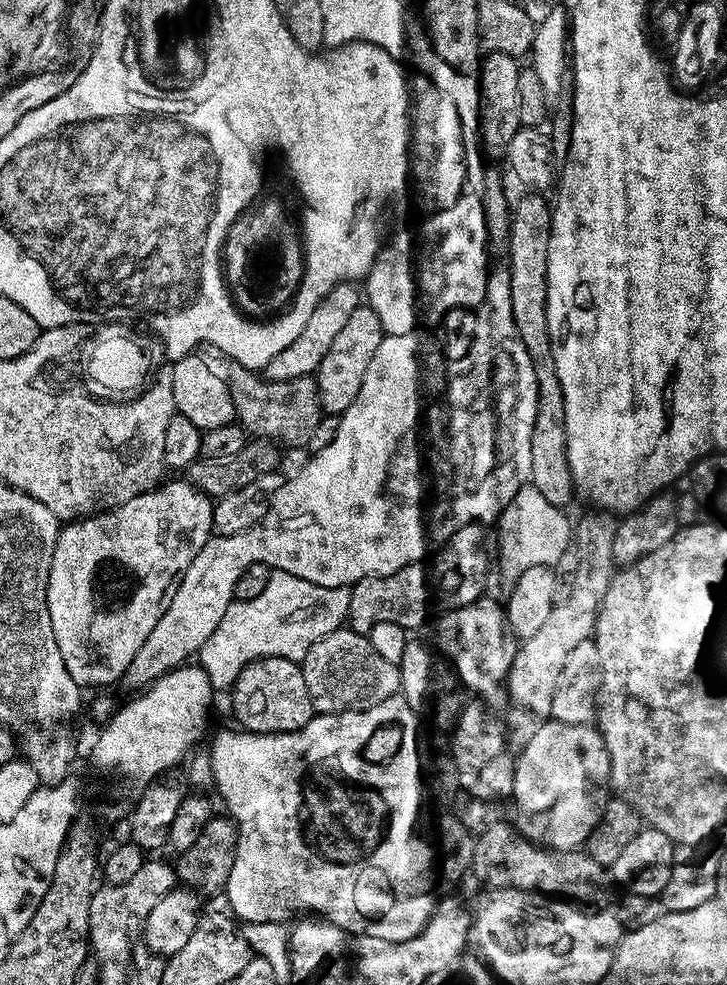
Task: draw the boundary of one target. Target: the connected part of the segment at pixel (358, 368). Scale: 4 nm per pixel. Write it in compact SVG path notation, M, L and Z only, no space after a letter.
M361 306L354 310L354 314L350 314L350 322L342 326L326 358L322 358L314 373L320 407L327 415L339 417L350 406L350 402L358 398L358 390L362 390L362 378L366 378L366 370L370 367L370 358L374 358L374 350L378 350L384 338L382 322L378 322L378 314L374 314L372 308Z

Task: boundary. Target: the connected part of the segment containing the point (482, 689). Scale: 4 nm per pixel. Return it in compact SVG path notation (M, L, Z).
M485 594L466 606L439 613L430 624L431 643L435 651L452 665L457 681L469 693L477 692L480 695L477 697L489 708L500 710L508 703L508 675L516 657L518 640L508 627L505 605L501 601L499 604L498 601L491 600L490 596Z

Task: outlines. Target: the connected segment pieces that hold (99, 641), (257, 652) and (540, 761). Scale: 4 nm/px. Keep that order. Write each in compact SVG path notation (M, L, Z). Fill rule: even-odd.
M184 478L172 480L168 488L164 487L143 492L122 506L97 511L61 527L50 562L46 602L54 642L58 642L70 678L78 685L112 684L123 677L142 642L150 638L150 630L158 626L158 618L162 618L190 562L198 558L198 550L213 535L213 501L209 497Z
M276 570L271 573L258 598L233 599L222 614L222 622L200 647L198 663L208 676L213 689L231 689L238 674L251 660L261 656L286 658L303 662L310 646L326 634L345 627L350 604L349 589L314 586L294 574Z
M549 719L519 749L516 761L516 778L511 799L514 802L514 823L528 840L545 848L579 849L588 839L590 830L597 824L610 790L610 760L606 754L606 742L599 727L592 724L571 724Z

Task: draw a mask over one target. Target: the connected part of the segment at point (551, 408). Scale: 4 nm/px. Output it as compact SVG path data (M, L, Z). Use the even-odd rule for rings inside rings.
M532 190L510 208L512 221L508 230L506 249L508 261L506 267L510 274L510 306L514 309L514 326L518 326L518 334L522 338L522 346L526 346L526 354L530 354L530 362L534 362L534 378L538 378L538 408L534 414L534 428L530 434L532 452L532 475L530 483L545 496L556 508L567 509L568 503L574 500L572 475L566 458L566 442L568 432L564 423L566 404L562 398L562 382L558 382L558 370L554 370L554 350L550 342L550 326L546 326L546 254L550 246L550 230L552 229L552 204L544 201L541 193Z

